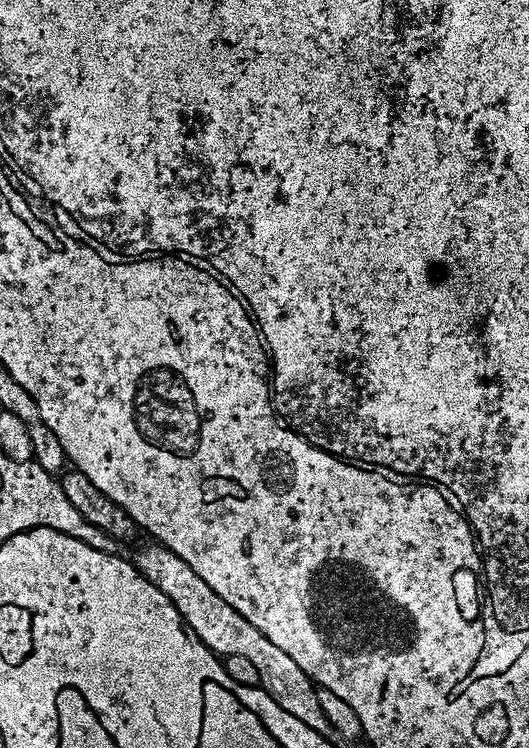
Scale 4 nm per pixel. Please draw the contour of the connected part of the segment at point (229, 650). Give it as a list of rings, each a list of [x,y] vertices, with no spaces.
[[[148,542],[134,556],[134,563],[146,579],[158,586],[158,590],[162,590],[162,594],[166,594],[170,602],[174,602],[178,614],[182,614],[182,618],[195,630],[198,638],[202,638],[211,652],[221,658],[250,658],[250,662],[258,666],[260,688],[269,692],[274,702],[278,702],[278,706],[286,710],[286,714],[294,714],[298,722],[306,722],[306,726],[310,726],[315,732],[329,731],[328,719],[326,714],[322,714],[322,706],[318,702],[317,685],[313,684],[302,666],[298,666],[298,662],[294,662],[290,654],[278,650],[278,646],[274,646],[274,642],[270,642],[270,638],[266,638],[262,630],[258,630],[258,626],[250,626],[250,622],[246,622],[242,614],[238,614],[222,598],[218,598],[218,594],[214,594],[214,590],[210,590],[210,586],[206,586],[206,582],[202,582],[202,578],[198,578],[198,574],[190,570],[190,566],[182,562],[182,558],[178,558],[178,554],[162,544]]]

